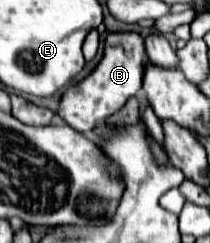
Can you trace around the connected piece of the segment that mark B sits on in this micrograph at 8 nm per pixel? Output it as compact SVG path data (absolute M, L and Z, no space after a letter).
M111 33L105 39L105 55L101 63L89 77L85 77L81 83L71 85L67 89L67 93L61 99L57 115L81 133L93 131L97 125L101 125L107 117L117 113L131 97L135 97L141 91L145 65L147 65L147 55L145 55L145 43L141 35Z

